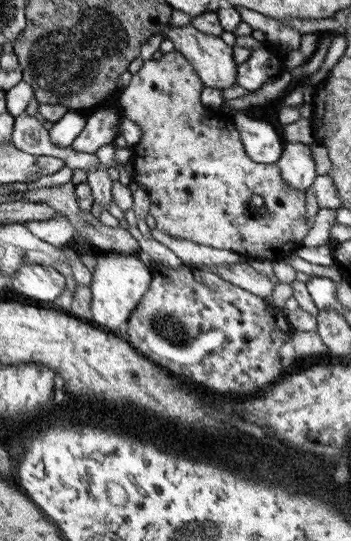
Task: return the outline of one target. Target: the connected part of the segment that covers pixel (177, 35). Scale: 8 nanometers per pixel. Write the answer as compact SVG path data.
M193 25L171 26L165 29L164 39L171 41L174 50L180 52L195 69L204 86L211 88L231 88L236 84L238 64L233 61L232 46L225 44L220 37L206 34L196 30Z

